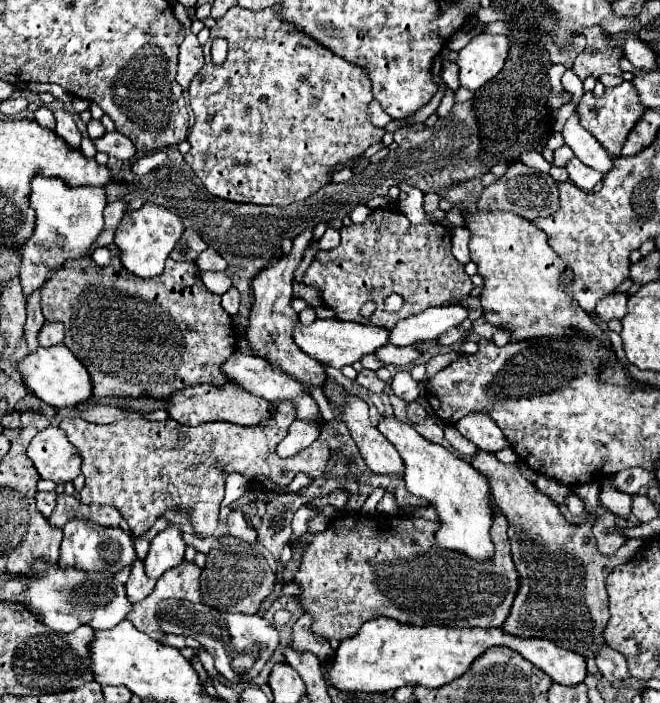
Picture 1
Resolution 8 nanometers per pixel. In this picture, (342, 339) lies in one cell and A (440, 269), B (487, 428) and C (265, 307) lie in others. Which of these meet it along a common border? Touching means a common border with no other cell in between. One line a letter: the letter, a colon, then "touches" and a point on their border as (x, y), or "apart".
A: touches (363, 323)
B: apart
C: touches (303, 350)

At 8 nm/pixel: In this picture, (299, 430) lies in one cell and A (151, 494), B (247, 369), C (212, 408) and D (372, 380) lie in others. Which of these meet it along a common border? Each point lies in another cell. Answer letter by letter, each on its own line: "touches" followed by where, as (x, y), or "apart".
A: touches (293, 453)
B: touches (309, 421)
C: apart
D: apart

